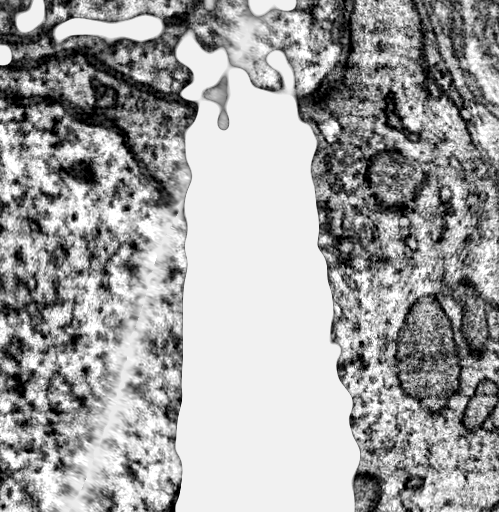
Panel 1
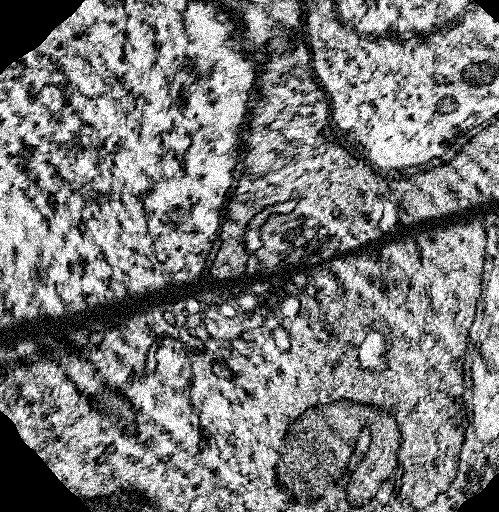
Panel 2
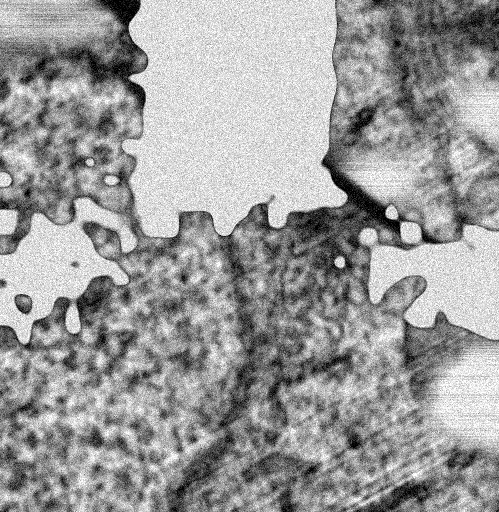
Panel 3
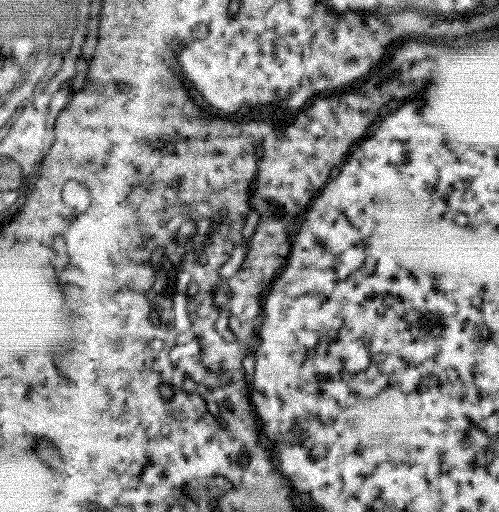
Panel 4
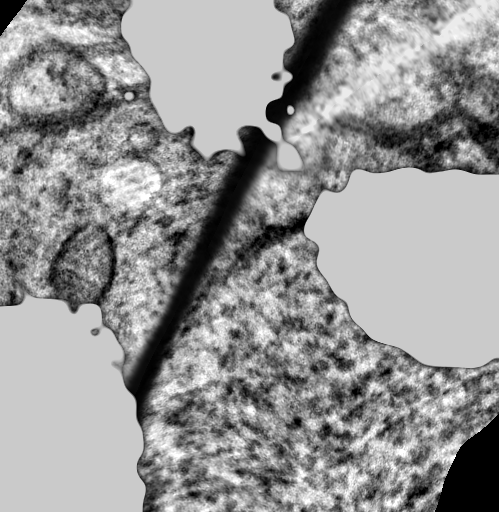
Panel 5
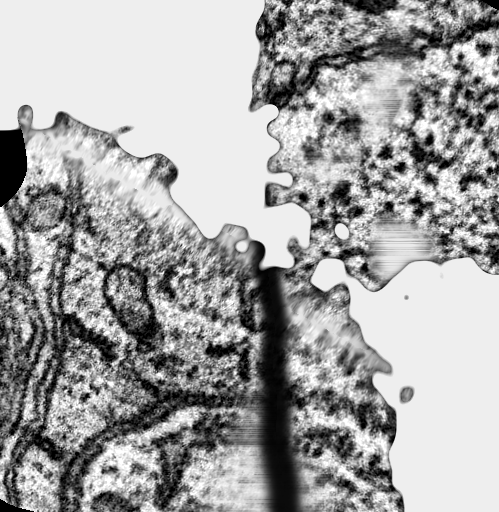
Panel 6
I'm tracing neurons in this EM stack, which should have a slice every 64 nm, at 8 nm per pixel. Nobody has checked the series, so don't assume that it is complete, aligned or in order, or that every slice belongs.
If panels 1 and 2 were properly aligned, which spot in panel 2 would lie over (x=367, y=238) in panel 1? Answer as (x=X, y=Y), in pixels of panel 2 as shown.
(x=343, y=308)

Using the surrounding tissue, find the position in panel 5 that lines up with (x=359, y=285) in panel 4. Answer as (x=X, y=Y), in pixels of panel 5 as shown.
(x=304, y=330)

